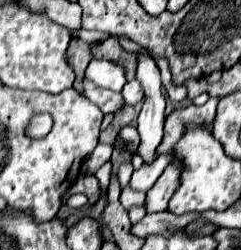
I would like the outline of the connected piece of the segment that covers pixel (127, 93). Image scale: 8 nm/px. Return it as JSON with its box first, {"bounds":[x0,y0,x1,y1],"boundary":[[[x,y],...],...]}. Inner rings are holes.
{"bounds":[121,81,143,105],"boundary":[[[127,81],[123,91],[121,91],[121,95],[123,95],[127,105],[135,105],[135,103],[143,101],[143,89],[141,89],[139,81]]]}

